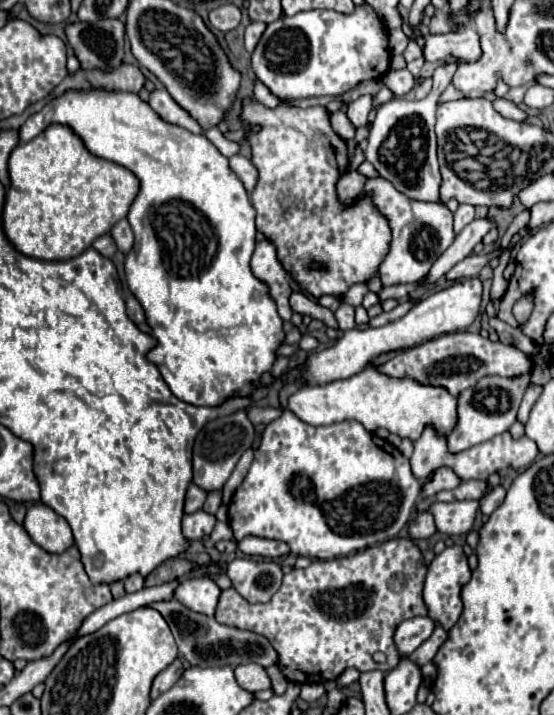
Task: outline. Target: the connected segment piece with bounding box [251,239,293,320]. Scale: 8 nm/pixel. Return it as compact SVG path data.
M267 239L261 240L253 252L251 258L251 270L255 278L259 278L263 284L267 284L269 294L273 302L277 304L277 312L283 320L291 320L293 310L289 308L289 296L291 296L291 284L289 276L283 270L281 262L277 260L275 246Z

